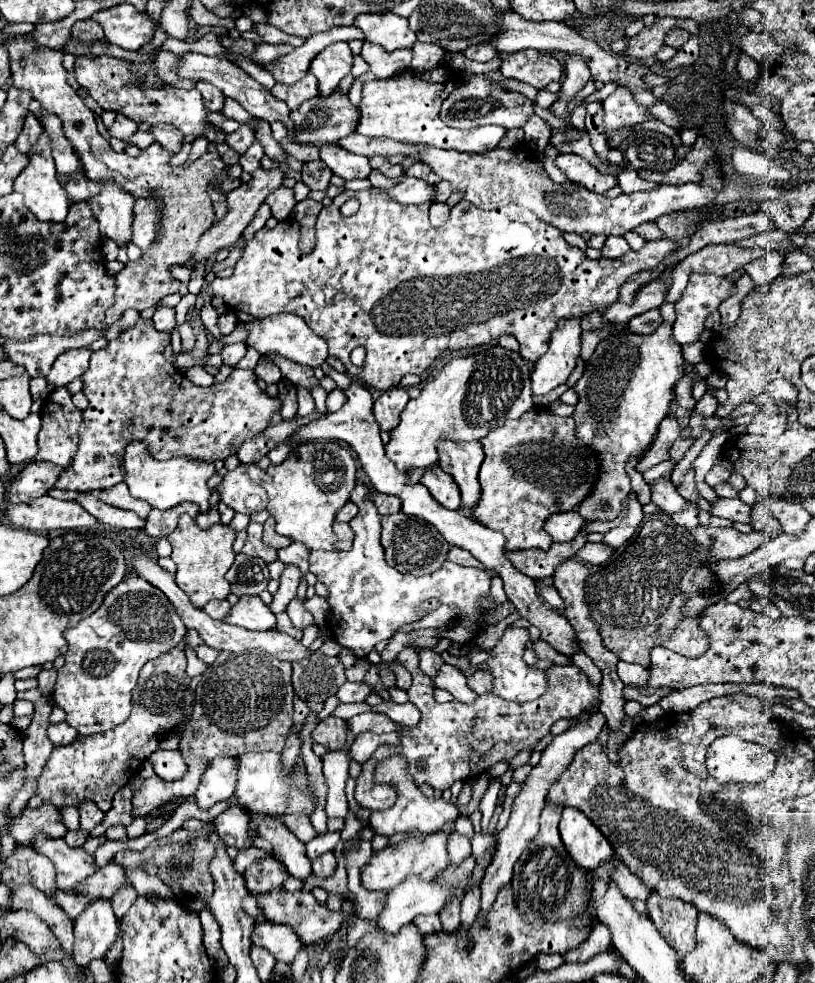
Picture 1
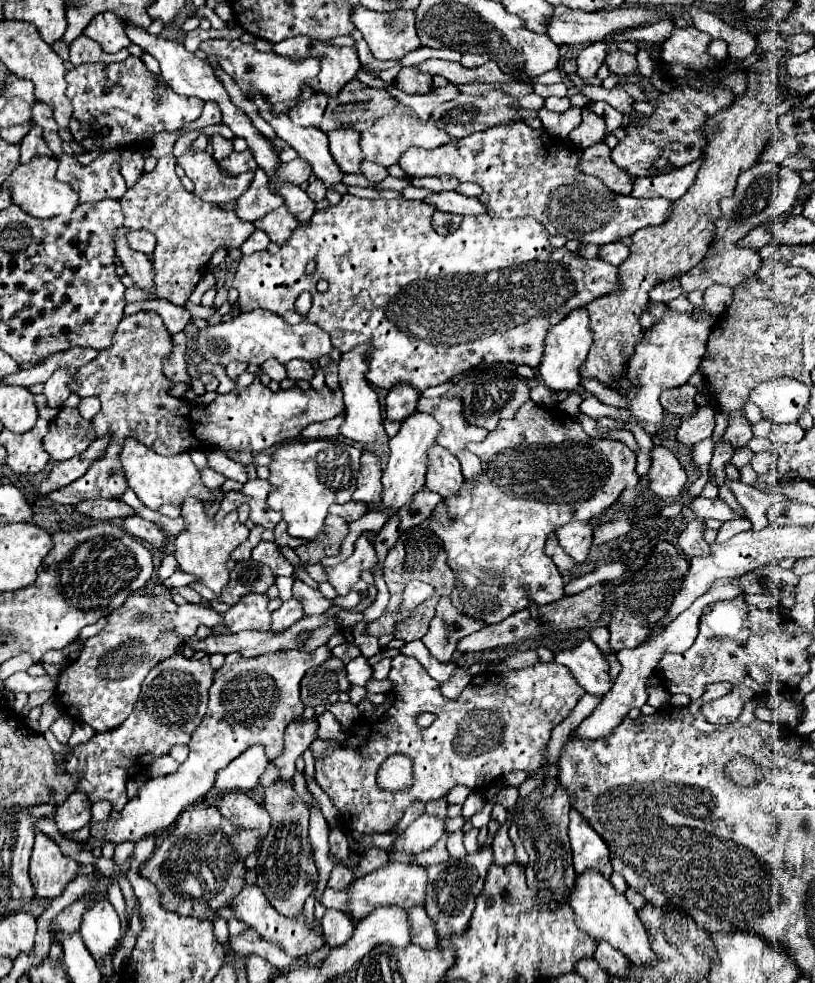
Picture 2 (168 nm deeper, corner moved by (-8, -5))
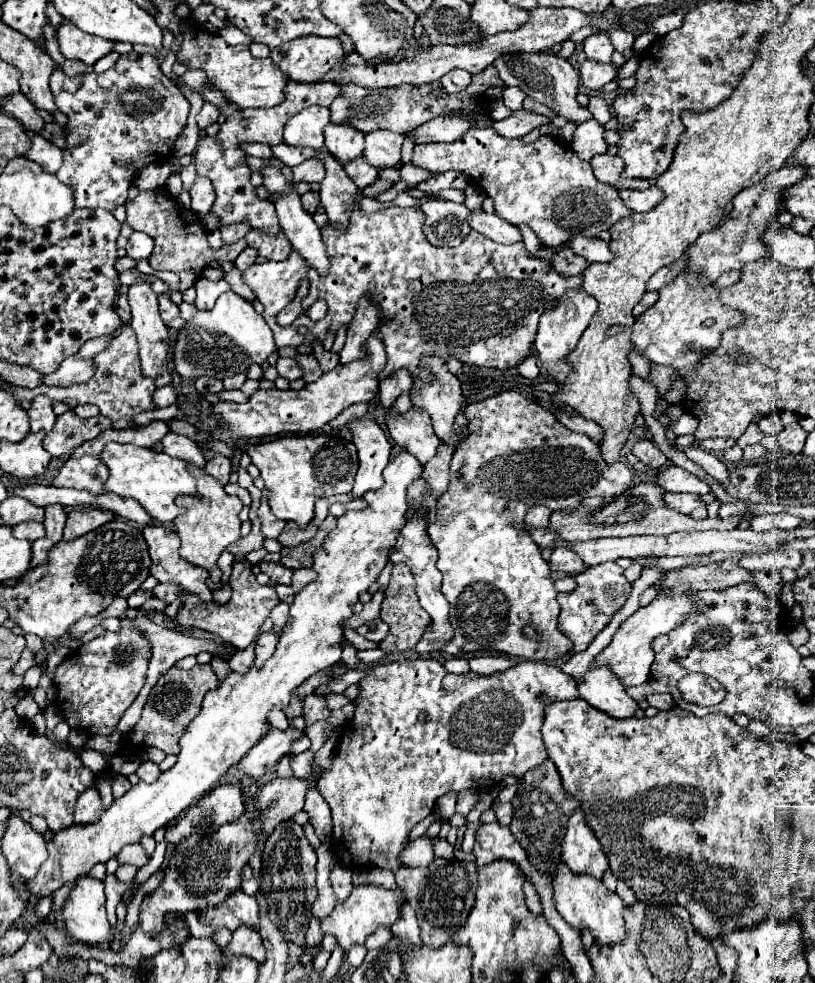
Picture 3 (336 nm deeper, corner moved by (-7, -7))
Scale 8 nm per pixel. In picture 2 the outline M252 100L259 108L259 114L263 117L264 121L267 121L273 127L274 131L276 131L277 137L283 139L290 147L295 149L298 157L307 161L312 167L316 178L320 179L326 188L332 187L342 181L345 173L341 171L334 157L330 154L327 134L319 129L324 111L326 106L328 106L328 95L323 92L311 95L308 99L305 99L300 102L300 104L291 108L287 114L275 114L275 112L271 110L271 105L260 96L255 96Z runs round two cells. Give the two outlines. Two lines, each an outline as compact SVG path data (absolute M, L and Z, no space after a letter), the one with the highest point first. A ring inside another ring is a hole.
M320 92L295 105L287 113L292 123L301 127L320 128L329 96Z
M255 96L252 100L259 108L259 114L264 121L276 131L277 137L295 149L298 157L307 161L316 178L320 179L326 188L342 181L345 173L330 154L326 133L316 127L295 125L287 114L275 114L271 105L260 96Z

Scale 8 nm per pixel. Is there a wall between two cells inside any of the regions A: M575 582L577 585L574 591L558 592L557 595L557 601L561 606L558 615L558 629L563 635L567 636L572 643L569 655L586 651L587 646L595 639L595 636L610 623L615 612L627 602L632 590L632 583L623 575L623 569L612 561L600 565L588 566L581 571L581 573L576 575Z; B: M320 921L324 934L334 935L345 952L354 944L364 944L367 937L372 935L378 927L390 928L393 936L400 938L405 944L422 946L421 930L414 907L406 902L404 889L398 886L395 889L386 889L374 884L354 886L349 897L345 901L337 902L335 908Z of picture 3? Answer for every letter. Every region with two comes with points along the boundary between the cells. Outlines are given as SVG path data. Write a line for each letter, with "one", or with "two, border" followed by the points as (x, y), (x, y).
A: one
B: two, border (406, 902), (400, 907), (398, 918), (390, 928)

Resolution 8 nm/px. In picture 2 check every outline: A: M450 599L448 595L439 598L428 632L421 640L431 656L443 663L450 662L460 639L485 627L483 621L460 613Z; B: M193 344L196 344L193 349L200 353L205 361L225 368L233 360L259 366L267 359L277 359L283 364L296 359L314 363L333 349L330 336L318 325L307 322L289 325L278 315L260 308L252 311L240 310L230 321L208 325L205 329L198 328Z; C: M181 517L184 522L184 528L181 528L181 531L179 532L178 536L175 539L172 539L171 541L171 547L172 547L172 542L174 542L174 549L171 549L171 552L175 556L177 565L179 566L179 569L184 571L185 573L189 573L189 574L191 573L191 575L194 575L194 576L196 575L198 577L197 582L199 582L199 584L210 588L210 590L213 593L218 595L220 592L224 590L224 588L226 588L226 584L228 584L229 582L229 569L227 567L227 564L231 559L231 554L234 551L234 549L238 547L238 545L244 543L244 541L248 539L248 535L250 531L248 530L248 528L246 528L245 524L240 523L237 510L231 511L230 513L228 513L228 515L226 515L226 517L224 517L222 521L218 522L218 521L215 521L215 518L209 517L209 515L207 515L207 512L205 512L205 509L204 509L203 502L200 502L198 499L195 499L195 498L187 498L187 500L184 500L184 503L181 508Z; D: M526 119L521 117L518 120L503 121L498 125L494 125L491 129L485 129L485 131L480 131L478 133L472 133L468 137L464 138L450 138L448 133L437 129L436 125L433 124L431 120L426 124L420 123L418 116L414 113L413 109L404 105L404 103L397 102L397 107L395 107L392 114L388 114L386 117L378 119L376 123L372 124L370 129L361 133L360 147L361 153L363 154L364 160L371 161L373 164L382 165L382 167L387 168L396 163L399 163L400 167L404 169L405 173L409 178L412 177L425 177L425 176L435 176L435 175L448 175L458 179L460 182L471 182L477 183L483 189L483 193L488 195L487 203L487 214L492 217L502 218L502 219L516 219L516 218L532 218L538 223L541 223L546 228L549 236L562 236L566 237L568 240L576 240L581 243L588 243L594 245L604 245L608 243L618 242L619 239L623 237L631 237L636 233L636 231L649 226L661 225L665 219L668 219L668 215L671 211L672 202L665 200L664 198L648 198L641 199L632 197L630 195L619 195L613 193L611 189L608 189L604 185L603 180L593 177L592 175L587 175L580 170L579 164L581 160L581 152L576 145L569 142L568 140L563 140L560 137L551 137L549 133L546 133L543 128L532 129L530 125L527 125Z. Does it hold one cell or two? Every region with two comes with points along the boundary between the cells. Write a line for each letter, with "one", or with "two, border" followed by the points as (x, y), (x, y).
A: one
B: one
C: one
D: two, border (454, 139), (433, 148), (411, 146), (400, 157), (399, 162)

